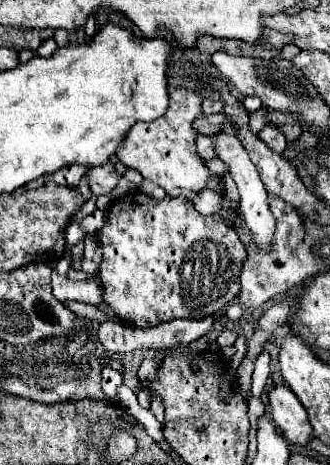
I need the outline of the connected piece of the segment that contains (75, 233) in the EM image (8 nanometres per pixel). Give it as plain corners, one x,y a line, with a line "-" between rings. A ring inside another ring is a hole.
71,221
69,227
67,227
67,231
65,231
65,241
67,241
67,245
73,247
75,243
85,241
85,239
87,239
87,233
83,231
81,223
79,223
79,221

